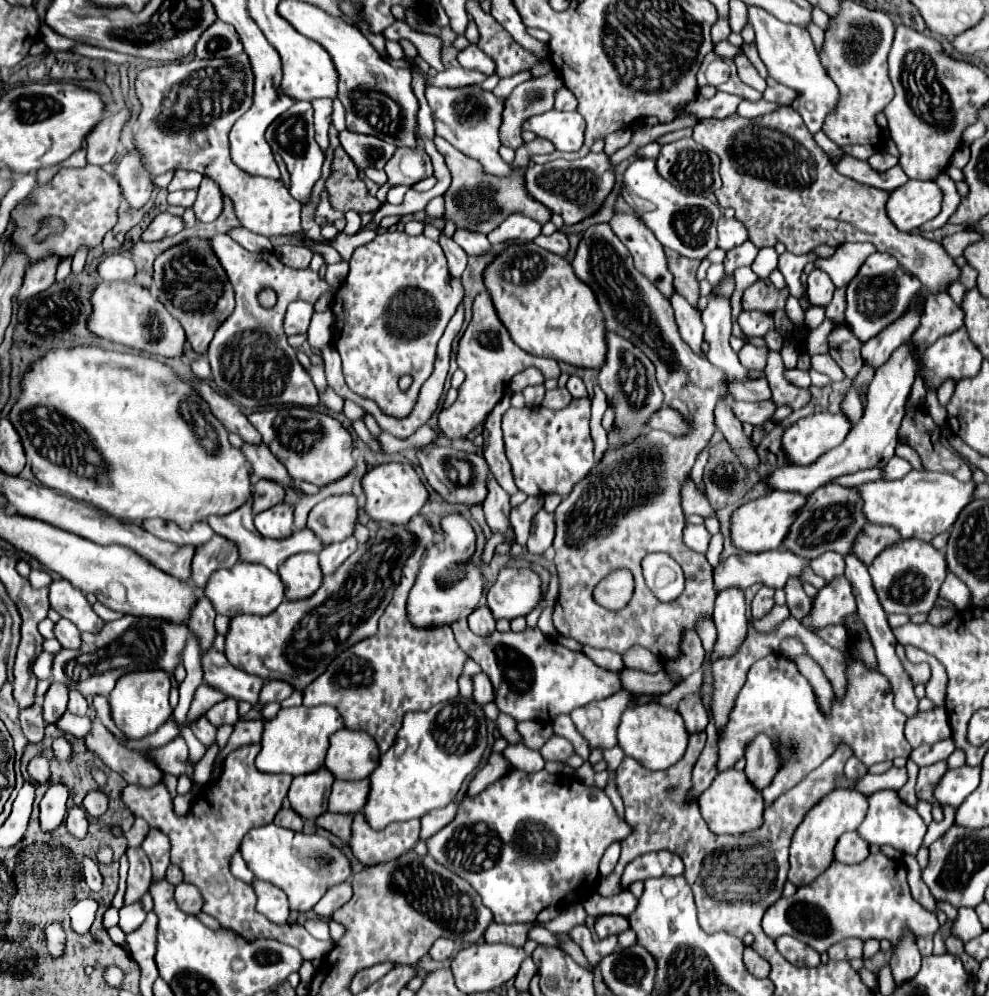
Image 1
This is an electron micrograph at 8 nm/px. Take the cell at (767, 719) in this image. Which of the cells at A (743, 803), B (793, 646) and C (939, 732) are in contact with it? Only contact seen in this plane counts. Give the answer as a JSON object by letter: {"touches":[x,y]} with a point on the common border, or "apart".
{"A":{"touches":[762,798]},"B":{"touches":[785,657]},"C":{"touches":[904,735]}}

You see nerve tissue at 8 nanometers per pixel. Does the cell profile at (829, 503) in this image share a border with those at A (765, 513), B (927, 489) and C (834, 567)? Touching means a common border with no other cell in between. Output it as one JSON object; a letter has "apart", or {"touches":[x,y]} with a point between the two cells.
{"A":{"touches":[794,521]},"B":{"touches":[862,504]},"C":{"touches":[827,552]}}

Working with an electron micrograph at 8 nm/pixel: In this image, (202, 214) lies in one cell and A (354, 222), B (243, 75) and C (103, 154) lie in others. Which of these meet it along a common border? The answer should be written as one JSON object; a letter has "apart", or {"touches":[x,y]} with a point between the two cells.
{"A":"apart","B":{"touches":[216,185]},"C":"apart"}

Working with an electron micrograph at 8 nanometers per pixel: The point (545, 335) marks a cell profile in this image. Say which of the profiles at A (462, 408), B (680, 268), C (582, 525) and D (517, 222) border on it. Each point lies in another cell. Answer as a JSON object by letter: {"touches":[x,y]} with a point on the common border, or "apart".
{"A":{"touches":[510,334]},"B":"apart","C":{"touches":[593,292]},"D":{"touches":[523,241]}}

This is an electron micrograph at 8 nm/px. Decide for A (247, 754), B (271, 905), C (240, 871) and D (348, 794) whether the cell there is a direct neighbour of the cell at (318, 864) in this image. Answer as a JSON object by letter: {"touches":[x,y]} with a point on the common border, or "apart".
{"A":{"touches":[250,830]},"B":{"touches":[278,887]},"C":{"touches":[246,865]},"D":"apart"}

